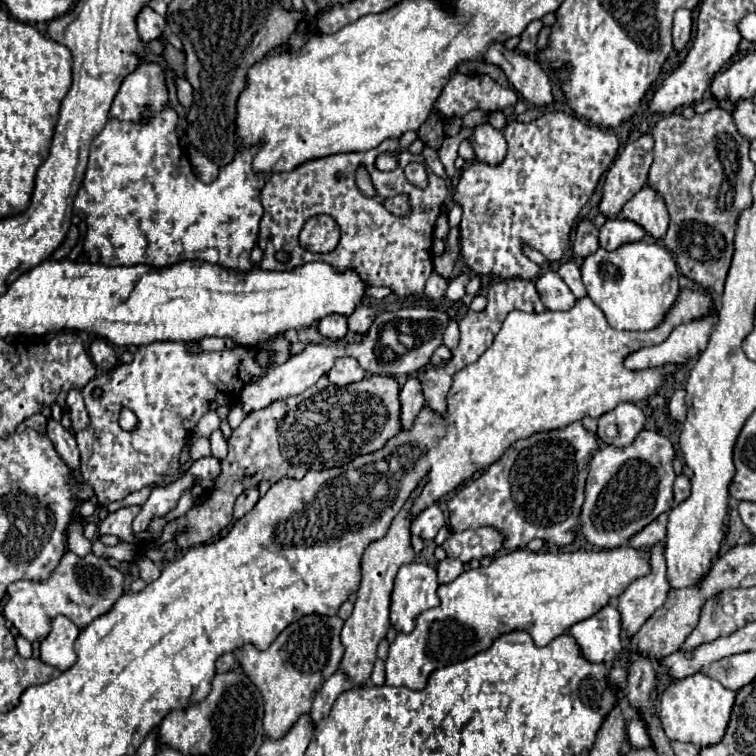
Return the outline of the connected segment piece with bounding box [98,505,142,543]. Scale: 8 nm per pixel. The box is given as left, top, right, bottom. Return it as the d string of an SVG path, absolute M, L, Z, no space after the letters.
M128 505L128 507L122 507L114 513L110 513L102 523L100 523L100 535L104 533L110 533L110 535L116 535L120 541L126 541L126 543L134 543L134 535L132 535L132 519L140 513L140 505Z

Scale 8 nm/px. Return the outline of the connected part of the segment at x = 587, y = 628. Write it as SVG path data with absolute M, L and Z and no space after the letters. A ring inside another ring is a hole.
M610 605L578 625L572 625L568 633L576 639L584 657L592 663L612 663L622 651L620 613L618 609L610 609Z

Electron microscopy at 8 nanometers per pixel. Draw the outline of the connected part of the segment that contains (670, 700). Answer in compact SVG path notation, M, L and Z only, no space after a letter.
M694 673L690 677L674 681L660 693L658 717L664 733L670 739L694 743L698 747L712 747L720 743L726 733L734 701L736 701L734 691L724 689L716 679L710 679L704 673Z

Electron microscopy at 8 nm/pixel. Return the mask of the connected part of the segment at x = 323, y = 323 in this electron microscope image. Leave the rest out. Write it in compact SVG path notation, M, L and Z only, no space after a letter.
M326 315L324 319L318 321L318 331L332 339L332 341L338 341L338 339L344 339L346 333L348 333L348 325L346 325L346 317L344 315Z

